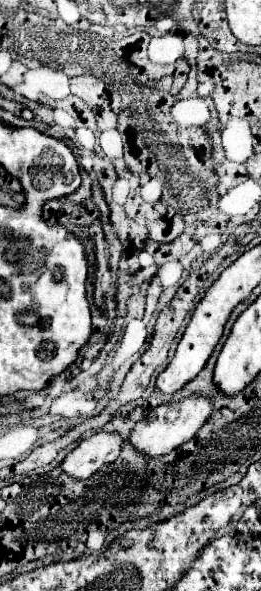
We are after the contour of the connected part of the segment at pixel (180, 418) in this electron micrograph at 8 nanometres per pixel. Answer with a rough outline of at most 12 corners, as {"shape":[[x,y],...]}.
{"shape":[[191,394],[153,408],[129,442],[157,458],[191,440],[213,404]]}

